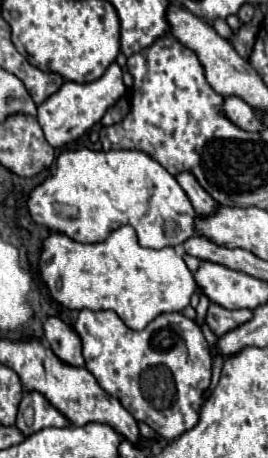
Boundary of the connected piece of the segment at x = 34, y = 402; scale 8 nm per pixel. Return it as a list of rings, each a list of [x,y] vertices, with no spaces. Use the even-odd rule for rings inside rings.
[[[25,392],[23,400],[19,404],[19,414],[17,414],[17,428],[23,432],[23,436],[31,436],[47,426],[55,426],[55,428],[65,428],[71,426],[71,422],[49,404],[49,400],[45,400],[39,392]],[[31,408],[33,410],[33,422],[29,424],[25,420],[25,410]]]

